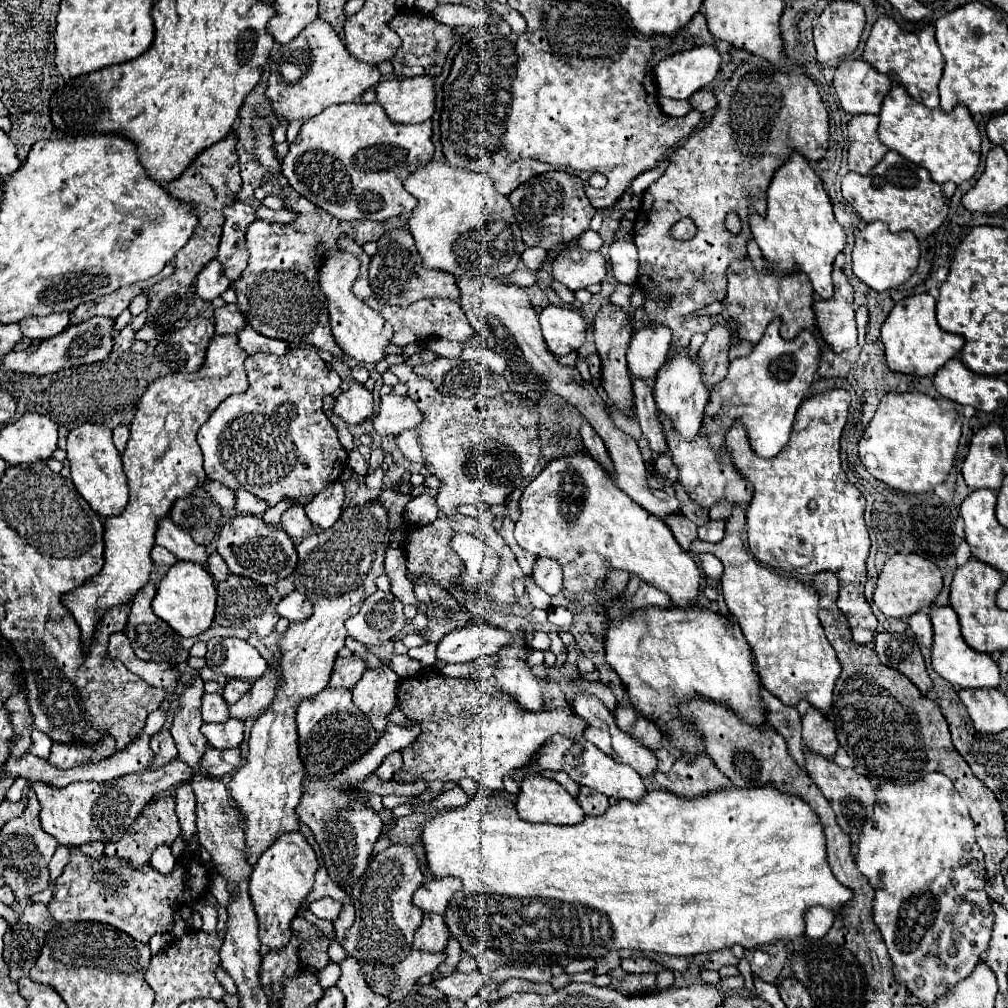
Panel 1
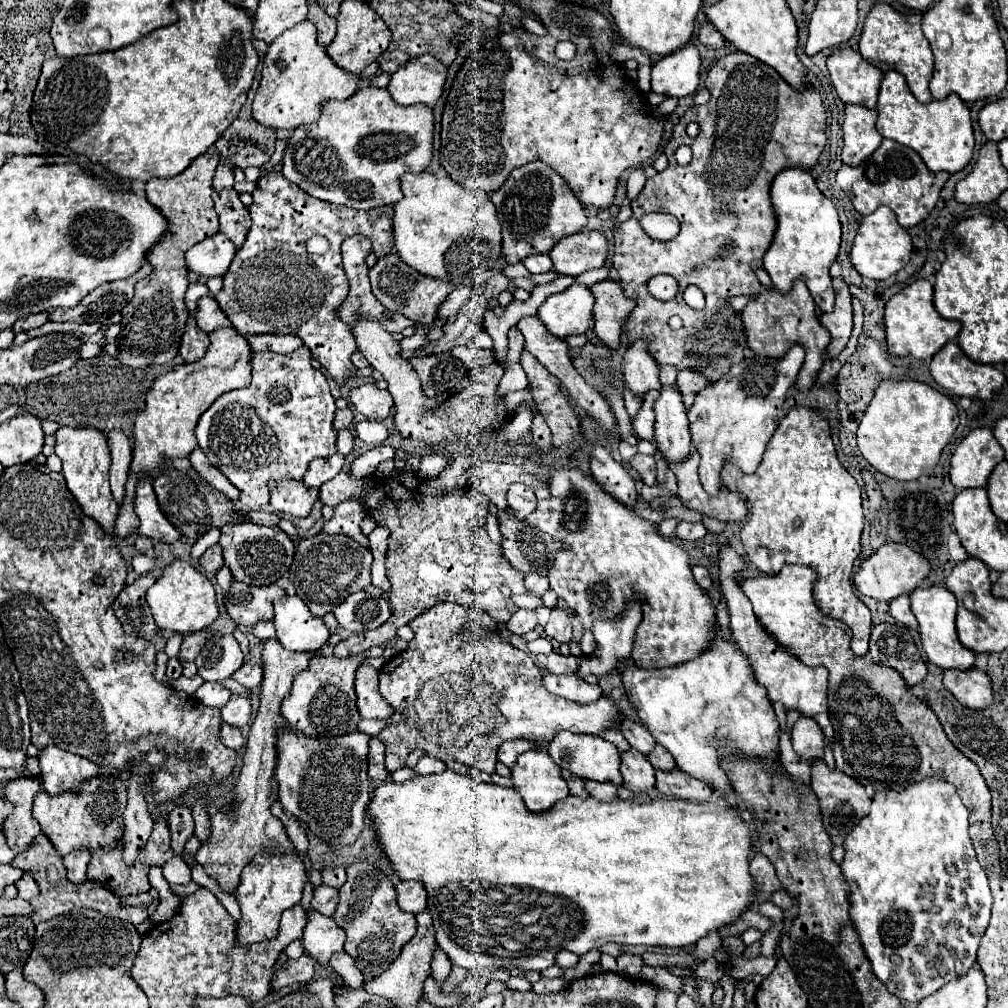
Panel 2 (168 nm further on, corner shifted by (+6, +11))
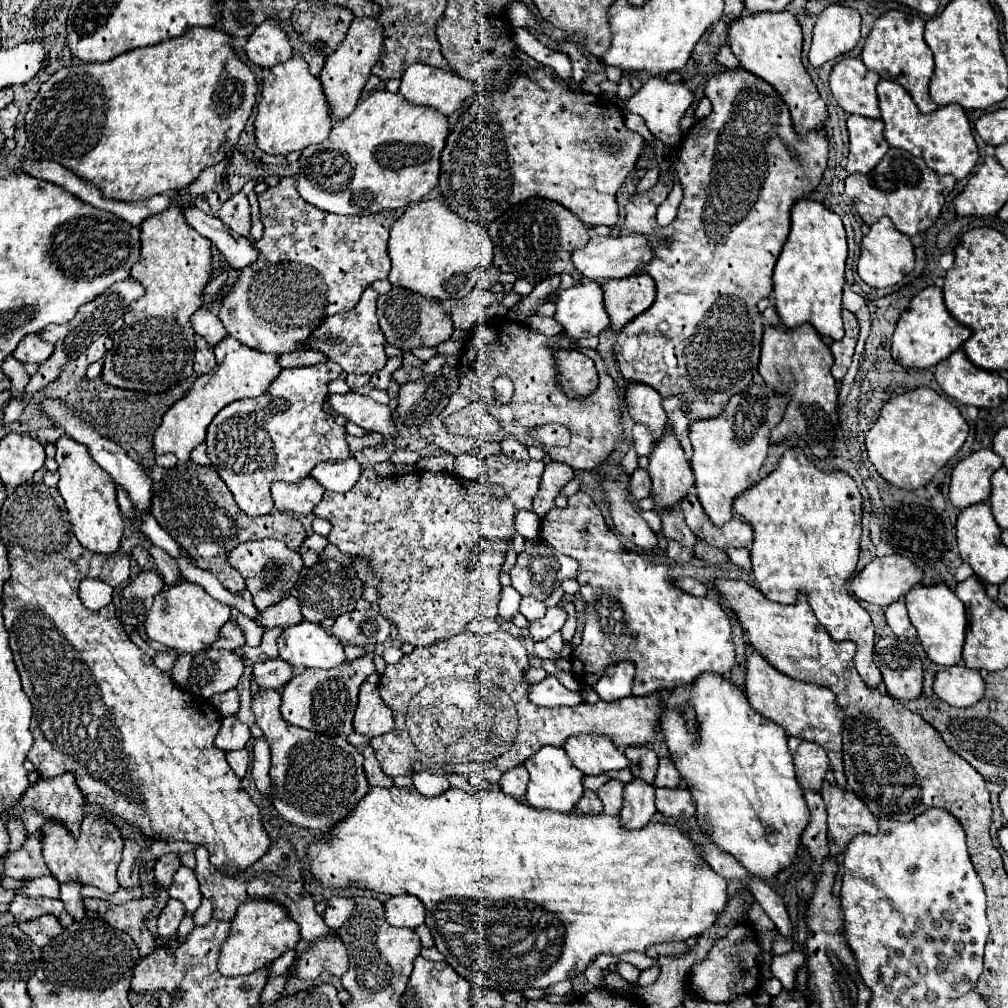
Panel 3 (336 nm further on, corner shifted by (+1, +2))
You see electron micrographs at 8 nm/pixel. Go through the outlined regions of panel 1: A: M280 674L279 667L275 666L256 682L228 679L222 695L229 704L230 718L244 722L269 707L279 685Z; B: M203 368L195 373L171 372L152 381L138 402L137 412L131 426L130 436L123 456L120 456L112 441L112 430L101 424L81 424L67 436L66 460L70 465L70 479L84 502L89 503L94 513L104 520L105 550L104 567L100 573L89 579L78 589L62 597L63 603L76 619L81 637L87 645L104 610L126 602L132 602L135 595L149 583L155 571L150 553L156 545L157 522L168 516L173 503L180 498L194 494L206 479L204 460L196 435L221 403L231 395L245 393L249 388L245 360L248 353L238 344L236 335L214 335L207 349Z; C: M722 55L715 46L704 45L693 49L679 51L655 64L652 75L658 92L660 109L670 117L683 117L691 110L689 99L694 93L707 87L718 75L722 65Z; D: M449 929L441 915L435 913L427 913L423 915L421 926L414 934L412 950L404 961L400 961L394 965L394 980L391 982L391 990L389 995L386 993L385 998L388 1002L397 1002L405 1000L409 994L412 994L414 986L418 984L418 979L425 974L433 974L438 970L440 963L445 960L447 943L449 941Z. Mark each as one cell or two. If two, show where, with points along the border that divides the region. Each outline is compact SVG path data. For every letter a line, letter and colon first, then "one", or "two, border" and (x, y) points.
A: two, border (253, 682), (248, 693), (229, 704)
B: two, border (122, 456), (122, 469), (127, 483), (127, 502), (119, 514), (107, 517), (104, 520)
C: two, border (658, 96), (662, 95), (668, 98), (688, 100)
D: two, border (412, 948), (434, 953), (444, 952)

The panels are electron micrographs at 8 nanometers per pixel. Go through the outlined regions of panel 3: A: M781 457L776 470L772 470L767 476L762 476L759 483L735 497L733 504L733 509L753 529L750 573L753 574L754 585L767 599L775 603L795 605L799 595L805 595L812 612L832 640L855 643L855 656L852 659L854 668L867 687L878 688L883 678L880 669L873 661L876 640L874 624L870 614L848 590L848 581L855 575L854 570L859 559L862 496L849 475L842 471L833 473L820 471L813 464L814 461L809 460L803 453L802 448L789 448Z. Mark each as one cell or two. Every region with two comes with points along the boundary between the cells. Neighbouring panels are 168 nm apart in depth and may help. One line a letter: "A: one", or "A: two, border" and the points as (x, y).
A: one

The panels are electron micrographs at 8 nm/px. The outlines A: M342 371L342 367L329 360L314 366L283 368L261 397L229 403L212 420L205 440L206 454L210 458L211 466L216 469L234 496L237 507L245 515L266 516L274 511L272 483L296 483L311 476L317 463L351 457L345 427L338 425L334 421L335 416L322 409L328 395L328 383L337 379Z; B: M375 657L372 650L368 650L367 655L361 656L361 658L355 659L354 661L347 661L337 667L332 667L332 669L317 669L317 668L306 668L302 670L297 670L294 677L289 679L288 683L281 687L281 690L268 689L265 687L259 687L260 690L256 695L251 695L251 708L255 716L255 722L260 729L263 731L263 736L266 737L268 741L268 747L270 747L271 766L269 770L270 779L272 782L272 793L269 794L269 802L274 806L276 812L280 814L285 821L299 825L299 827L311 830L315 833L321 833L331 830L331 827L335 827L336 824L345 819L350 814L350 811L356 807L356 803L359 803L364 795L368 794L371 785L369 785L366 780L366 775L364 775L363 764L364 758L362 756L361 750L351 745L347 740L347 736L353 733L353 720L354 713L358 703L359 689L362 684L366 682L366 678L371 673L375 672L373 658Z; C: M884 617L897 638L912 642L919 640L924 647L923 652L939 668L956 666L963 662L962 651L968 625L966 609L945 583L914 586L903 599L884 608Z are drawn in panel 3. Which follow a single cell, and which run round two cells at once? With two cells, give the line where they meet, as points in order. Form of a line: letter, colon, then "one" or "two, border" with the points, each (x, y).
A: one
B: two, border (280, 691), (279, 712), (288, 722), (315, 732), (341, 735), (346, 738)
C: two, border (903, 599), (909, 620), (916, 631), (916, 638)

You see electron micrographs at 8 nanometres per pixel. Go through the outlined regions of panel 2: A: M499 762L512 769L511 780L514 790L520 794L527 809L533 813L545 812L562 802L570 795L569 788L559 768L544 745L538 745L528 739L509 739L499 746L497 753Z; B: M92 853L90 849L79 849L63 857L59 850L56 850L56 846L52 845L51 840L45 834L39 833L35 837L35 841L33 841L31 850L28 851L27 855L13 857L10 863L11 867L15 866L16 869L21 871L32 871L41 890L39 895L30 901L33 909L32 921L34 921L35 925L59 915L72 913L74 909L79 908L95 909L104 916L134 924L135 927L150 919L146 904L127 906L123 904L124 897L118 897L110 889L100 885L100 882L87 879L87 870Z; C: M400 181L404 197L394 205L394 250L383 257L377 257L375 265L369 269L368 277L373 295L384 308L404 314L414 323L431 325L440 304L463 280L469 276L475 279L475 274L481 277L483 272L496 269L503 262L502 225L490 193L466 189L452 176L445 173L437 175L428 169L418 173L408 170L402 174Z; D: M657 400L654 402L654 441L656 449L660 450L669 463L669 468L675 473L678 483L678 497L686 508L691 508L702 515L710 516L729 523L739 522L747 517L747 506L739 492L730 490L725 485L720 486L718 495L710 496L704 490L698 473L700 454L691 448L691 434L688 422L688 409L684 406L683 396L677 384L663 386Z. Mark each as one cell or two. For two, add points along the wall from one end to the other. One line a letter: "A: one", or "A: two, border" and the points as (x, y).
A: two, border (544, 748), (523, 752), (516, 759), (512, 768)
B: two, border (63, 857), (62, 861), (66, 870), (66, 876), (70, 881), (81, 882), (86, 879)
C: two, border (395, 248), (398, 255), (420, 273), (448, 279), (456, 286)
D: two, border (691, 448), (681, 460), (673, 460), (669, 463)

